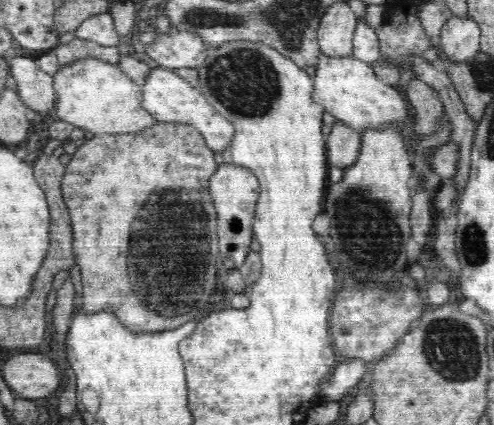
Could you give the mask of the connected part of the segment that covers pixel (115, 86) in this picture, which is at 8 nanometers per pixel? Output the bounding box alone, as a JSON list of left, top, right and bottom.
[52,57,156,137]

